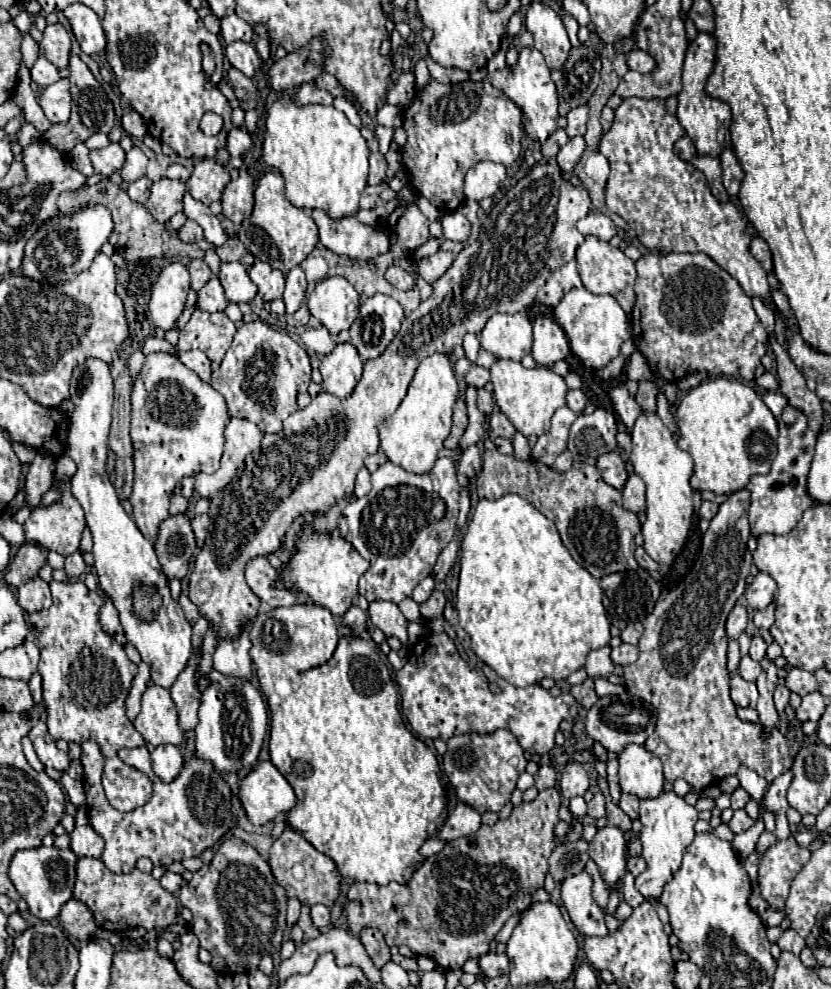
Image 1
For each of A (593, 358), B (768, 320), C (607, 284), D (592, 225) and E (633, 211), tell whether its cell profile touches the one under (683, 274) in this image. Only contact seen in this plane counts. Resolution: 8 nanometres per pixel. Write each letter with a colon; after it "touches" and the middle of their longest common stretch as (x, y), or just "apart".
A: touches (630, 329)
B: touches (759, 319)
C: touches (634, 288)
D: apart
E: touches (712, 260)

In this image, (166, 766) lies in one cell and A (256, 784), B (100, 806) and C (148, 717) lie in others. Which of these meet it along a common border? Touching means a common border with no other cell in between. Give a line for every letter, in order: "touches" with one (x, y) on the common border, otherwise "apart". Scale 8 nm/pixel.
A: apart
B: touches (158, 776)
C: touches (167, 742)

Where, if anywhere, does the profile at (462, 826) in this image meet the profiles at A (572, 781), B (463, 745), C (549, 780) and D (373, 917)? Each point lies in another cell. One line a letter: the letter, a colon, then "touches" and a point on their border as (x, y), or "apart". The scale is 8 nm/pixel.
A: apart
B: touches (469, 804)
C: apart
D: touches (466, 835)

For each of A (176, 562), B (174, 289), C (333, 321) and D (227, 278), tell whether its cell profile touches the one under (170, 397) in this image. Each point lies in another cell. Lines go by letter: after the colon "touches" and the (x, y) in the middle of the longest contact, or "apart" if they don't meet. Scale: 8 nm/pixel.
A: touches (158, 527)
B: apart
C: apart
D: apart

